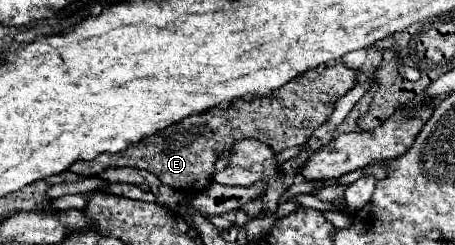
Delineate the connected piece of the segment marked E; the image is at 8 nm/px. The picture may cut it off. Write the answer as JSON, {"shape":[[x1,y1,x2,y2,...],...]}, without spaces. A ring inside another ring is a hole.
{"shape":[[345,63,309,69,287,85,275,89,269,97,255,97,249,101,237,99,223,109,213,107,203,115,193,115,189,119,183,119,181,123,175,123,159,131,157,135,143,139,137,145,129,145,129,149,123,153,105,153,95,157,93,161,77,161,69,167,69,171,91,177,109,167,137,167,153,173,161,183,173,187,179,193,195,195,209,187,209,183,213,181,215,161,221,153,231,153,237,139,259,139,275,153,303,145,319,125,327,123,337,99,351,91,355,83,357,71,347,67]]}

